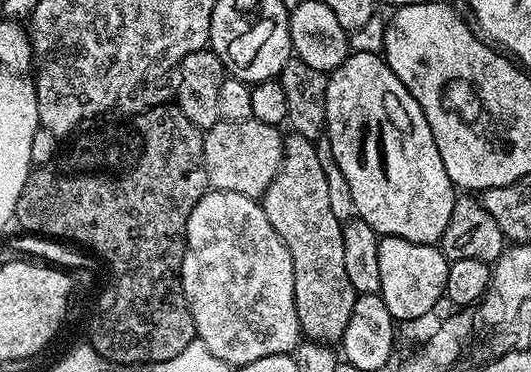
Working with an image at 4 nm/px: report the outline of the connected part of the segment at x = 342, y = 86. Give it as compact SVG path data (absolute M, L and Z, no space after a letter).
M354 50L328 76L324 134L343 177L347 177L356 218L367 221L381 237L394 235L416 243L440 244L447 221L451 221L455 188L447 169L443 169L443 157L439 157L431 125L427 125L419 101L411 97L378 52Z

